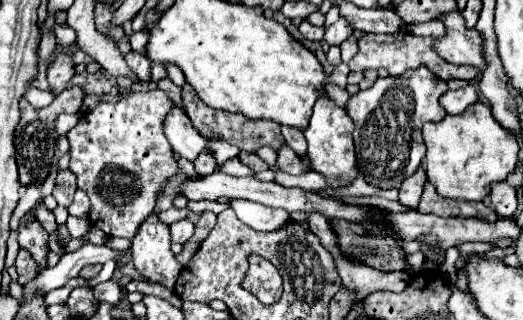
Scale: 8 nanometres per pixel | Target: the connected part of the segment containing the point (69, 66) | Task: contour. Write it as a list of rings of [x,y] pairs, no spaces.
[[[59,52],[47,66],[47,82],[53,86],[53,94],[61,94],[67,82],[75,74],[75,62],[69,52]]]

